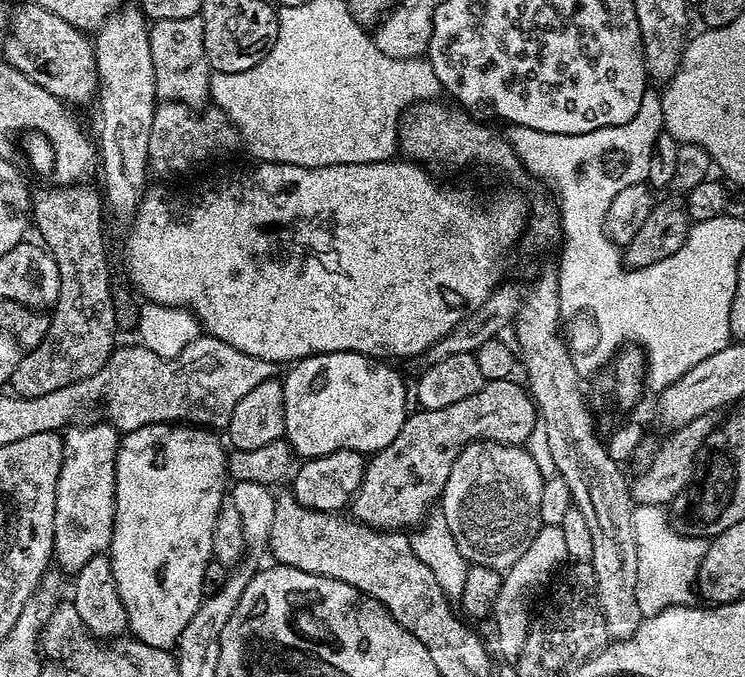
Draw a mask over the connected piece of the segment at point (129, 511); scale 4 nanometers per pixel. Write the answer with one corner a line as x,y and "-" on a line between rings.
184,422
174,424
147,424
133,432
125,432
120,438
120,449
116,455
116,513
114,514
114,530
112,543
108,545
107,555
112,562
114,582
118,584
118,594
122,598
122,606
126,610
128,619
128,632
135,639
146,642
146,646
155,648
175,649
182,630
186,630
186,622
194,618
194,610
198,610
204,596
202,578
206,574
206,566
213,559
212,539
214,538
214,522
220,512
220,505
226,499
226,484
229,479
226,448
220,445
220,440
215,431
203,426
189,426

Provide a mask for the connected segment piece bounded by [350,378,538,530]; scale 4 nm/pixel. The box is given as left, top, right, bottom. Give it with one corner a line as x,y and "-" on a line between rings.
515,379
489,380
473,394
462,401
442,409
416,410
404,419
402,430
398,430
398,438
390,442
380,452
375,453
365,463
362,486
352,496
350,512
359,523
368,524
371,528
381,530
408,530
419,525
428,516
432,503
439,501
444,494
446,478
450,478
450,470
462,454
462,450
473,440
493,440
499,444
527,445
532,433
538,428
538,413
532,394
523,383
515,384

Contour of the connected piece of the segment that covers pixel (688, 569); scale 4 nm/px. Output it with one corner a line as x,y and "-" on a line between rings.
656,524
656,536
640,536
636,597
641,617
647,618
679,604
693,603
698,566
704,557
705,541
699,536
682,536
673,528

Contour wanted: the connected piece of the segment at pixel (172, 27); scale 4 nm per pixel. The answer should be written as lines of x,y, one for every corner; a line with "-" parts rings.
200,15
157,20
149,27
148,37
150,38
150,58
154,62
157,97
161,101
173,104
203,105
210,96
208,87
213,71
206,58
204,27

